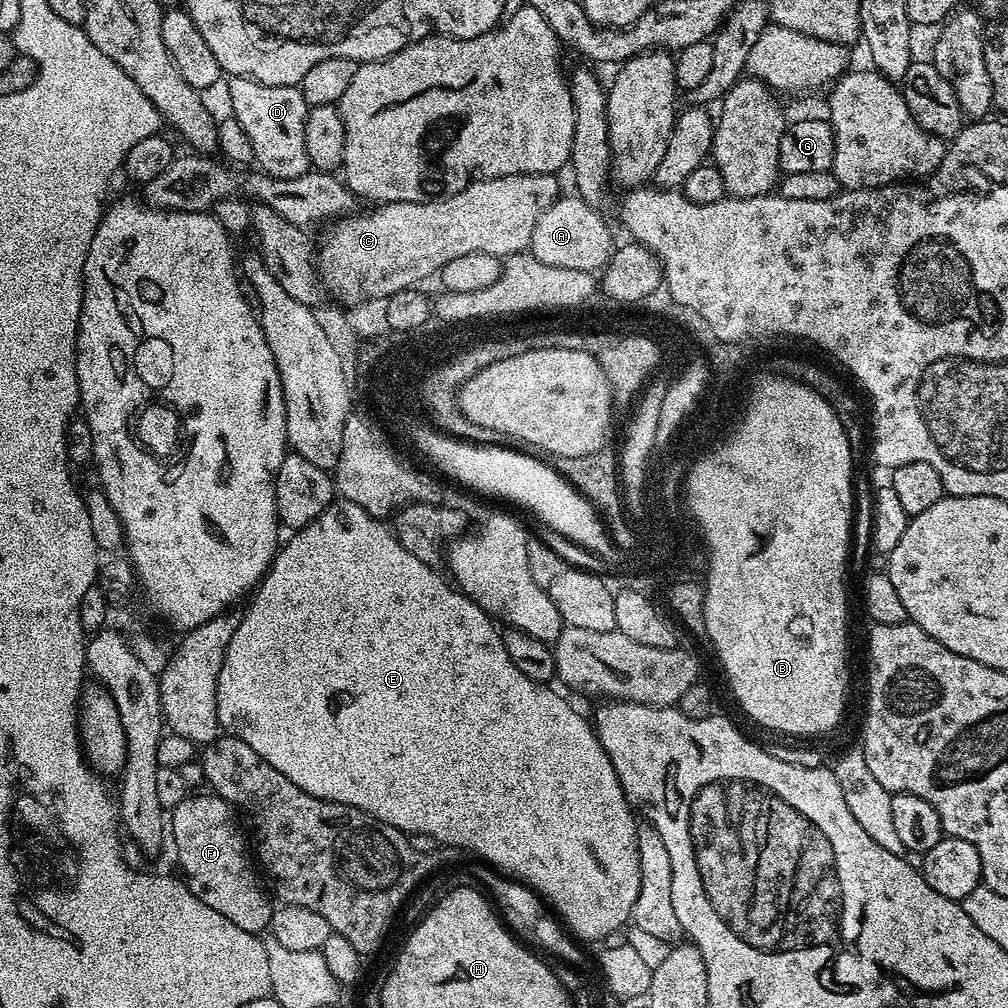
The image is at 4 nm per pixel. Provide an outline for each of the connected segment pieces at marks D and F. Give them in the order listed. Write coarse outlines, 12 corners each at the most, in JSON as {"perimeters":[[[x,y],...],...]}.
{"perimeters":[[[227,81],[259,171],[298,178],[309,106],[296,86]],[[189,794],[170,812],[188,889],[247,932],[273,901],[237,813]]]}

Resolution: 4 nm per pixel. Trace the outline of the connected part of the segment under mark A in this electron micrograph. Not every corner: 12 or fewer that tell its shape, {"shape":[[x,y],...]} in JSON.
{"shape":[[574,194],[534,226],[528,247],[548,266],[596,272],[612,257],[605,220]]}

